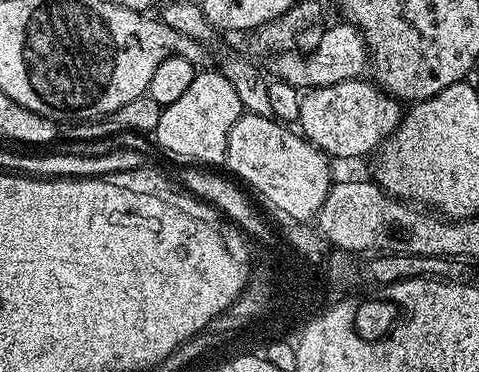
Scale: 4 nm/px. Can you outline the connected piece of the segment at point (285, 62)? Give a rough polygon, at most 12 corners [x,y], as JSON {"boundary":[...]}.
{"boundary":[[338,22],[308,56],[276,51],[271,76],[310,90],[368,71],[359,29]]}

